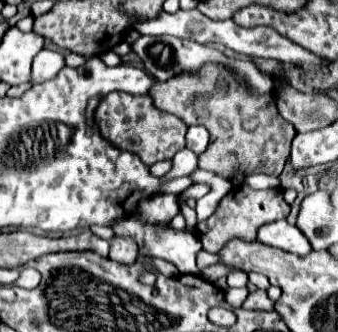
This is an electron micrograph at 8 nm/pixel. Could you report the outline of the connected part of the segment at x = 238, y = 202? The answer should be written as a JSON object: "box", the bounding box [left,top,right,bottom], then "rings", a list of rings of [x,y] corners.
{"box":[197,187,291,253],"rings":[[[235,187],[229,195],[225,195],[221,199],[217,211],[207,221],[197,223],[197,233],[199,233],[199,239],[203,243],[203,249],[209,253],[217,253],[233,237],[253,241],[257,237],[257,229],[261,225],[285,219],[289,215],[289,211],[291,209],[283,199],[283,187],[273,187],[273,189],[265,189],[265,191]]]}

